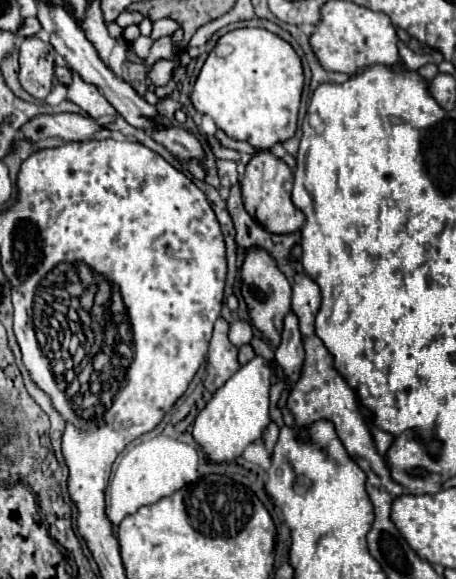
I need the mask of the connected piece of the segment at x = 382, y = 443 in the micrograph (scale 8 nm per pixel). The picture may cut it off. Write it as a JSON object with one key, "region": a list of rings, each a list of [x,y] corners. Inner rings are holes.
{"region":[[[372,427],[372,435],[374,435],[374,443],[376,443],[376,447],[378,447],[378,453],[384,457],[384,455],[386,455],[386,449],[388,449],[390,443],[392,443],[392,435],[388,435],[388,433],[384,433],[384,431],[378,431],[378,429],[374,429],[374,427]]]}

